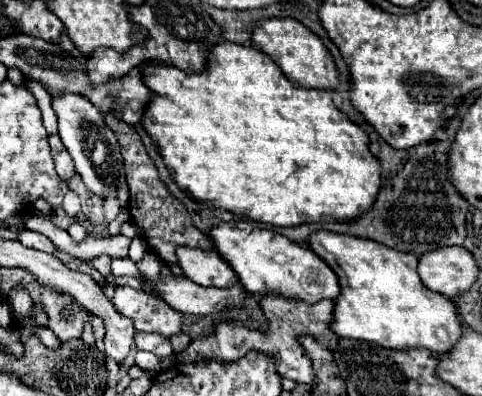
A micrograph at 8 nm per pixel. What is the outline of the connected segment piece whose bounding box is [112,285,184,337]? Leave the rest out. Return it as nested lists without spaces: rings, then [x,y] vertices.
[[[118,285],[112,297],[112,305],[118,313],[124,313],[134,321],[136,331],[152,331],[160,335],[176,335],[182,331],[184,315],[166,305],[160,297],[150,297],[142,289]]]

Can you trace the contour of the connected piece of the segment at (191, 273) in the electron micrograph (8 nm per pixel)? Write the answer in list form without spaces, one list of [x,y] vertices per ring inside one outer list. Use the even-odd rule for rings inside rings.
[[[180,247],[178,261],[184,275],[204,287],[228,287],[238,279],[234,269],[216,251]]]

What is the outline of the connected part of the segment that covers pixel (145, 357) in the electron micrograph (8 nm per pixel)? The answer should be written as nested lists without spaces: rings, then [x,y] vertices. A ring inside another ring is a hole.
[[[138,351],[136,353],[136,365],[142,367],[142,369],[148,369],[148,371],[160,371],[160,359],[152,353],[146,353],[146,351]]]

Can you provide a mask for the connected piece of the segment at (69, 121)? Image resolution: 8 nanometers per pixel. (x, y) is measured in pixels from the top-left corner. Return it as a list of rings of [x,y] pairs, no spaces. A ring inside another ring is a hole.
[[[60,95],[52,99],[52,107],[58,115],[58,135],[74,159],[76,173],[84,185],[98,197],[116,197],[120,207],[128,205],[128,183],[124,173],[124,157],[114,131],[104,123],[102,113],[82,95]]]

